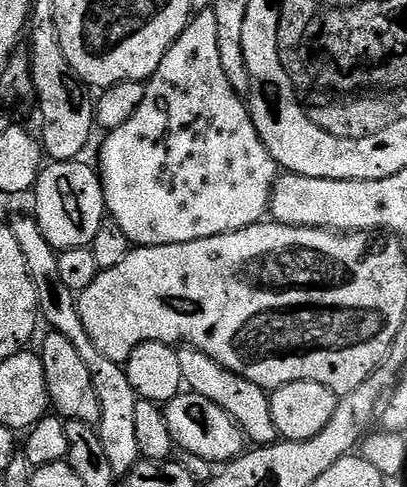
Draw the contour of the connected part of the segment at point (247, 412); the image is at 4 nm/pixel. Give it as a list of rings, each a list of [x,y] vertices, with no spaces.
[[[184,344],[176,350],[178,368],[182,368],[184,386],[198,396],[206,396],[218,408],[226,411],[244,433],[245,439],[256,446],[271,446],[277,441],[278,435],[274,428],[274,420],[270,416],[270,394],[258,384],[230,372],[218,360],[214,360],[206,352],[195,350],[193,346]]]

